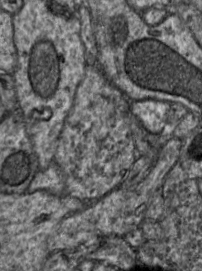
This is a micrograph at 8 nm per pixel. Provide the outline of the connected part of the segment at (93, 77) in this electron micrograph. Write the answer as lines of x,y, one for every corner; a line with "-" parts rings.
98,64
86,67
85,76
77,88
73,106
58,138
54,158
64,173
66,194
92,203
120,186
138,157
129,125
130,103
124,93
107,79

